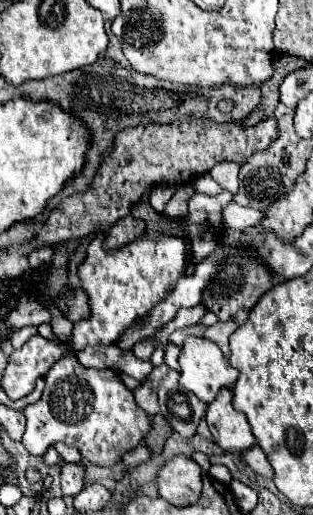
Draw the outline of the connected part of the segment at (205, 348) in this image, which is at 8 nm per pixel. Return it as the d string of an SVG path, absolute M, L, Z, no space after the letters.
M189 335L181 347L181 355L179 355L179 365L181 365L181 377L179 377L179 385L191 393L195 393L203 403L211 403L221 387L233 387L239 371L233 369L229 365L229 361L223 357L223 351L219 349L217 343L209 341L207 337L195 337Z

